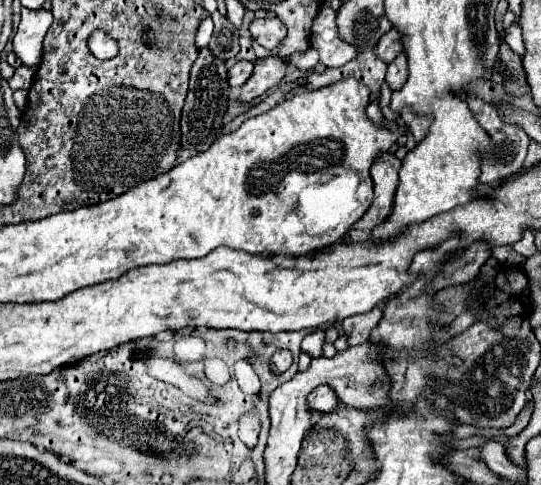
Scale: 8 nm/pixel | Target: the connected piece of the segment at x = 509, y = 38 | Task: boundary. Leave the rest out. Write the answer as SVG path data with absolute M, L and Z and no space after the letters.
M512 24L506 30L504 39L515 53L523 56L523 54L525 53L525 47L522 39L522 31L519 26Z

